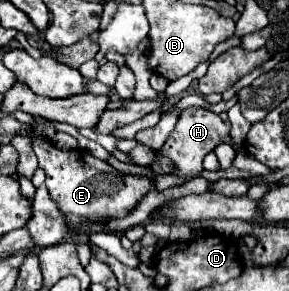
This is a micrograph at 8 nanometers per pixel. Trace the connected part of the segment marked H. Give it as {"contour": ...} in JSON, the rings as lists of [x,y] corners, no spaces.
{"contour":[[[189,107],[181,113],[175,129],[171,131],[171,135],[167,137],[165,145],[159,149],[161,155],[169,157],[175,165],[177,165],[177,171],[179,175],[197,175],[203,171],[201,163],[203,163],[203,157],[211,151],[215,151],[215,147],[219,143],[231,143],[233,145],[233,139],[229,135],[231,131],[231,123],[229,121],[223,121],[219,115],[207,111],[207,109],[199,109],[199,107]]]}

